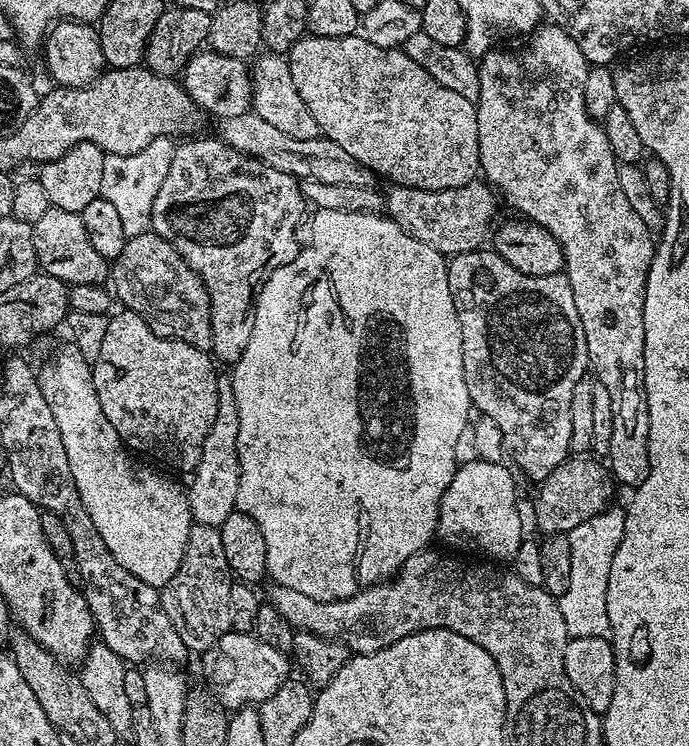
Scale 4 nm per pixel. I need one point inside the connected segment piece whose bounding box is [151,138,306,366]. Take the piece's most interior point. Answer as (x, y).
(234, 220)

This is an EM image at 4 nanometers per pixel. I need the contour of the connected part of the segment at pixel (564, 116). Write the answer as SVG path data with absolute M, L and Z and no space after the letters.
M544 22L537 27L523 41L524 48L517 52L500 52L493 50L487 52L478 60L478 98L474 101L478 114L478 154L480 155L480 172L483 179L513 208L513 213L519 214L523 219L540 224L558 238L564 251L564 272L568 277L570 286L574 290L574 306L578 306L578 318L582 318L582 330L586 334L586 350L588 362L595 379L606 388L610 394L613 416L611 418L610 450L606 457L607 467L610 469L617 485L625 484L628 490L635 490L642 482L646 482L646 474L650 474L650 454L648 453L648 431L650 430L650 414L648 413L648 395L644 385L644 343L646 330L644 329L644 299L646 298L646 278L650 274L652 259L656 253L654 233L638 218L634 206L630 206L626 194L622 194L622 186L618 186L618 161L614 150L610 150L610 138L606 138L604 126L588 112L584 84L588 81L590 67L587 58L578 50L578 42L570 38L570 34L557 24Z

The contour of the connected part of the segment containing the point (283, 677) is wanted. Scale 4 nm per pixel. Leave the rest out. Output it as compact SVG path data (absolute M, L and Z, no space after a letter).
M230 631L222 634L214 646L207 648L202 654L204 660L204 680L216 701L225 709L235 710L258 706L275 694L290 678L290 656L280 652L274 646L262 642L252 632Z

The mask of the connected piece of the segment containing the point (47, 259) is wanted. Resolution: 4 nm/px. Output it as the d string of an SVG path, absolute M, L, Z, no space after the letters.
M48 207L46 214L38 218L38 222L32 225L34 234L34 250L39 271L45 276L53 276L62 283L73 286L75 284L99 284L103 285L110 276L109 261L94 250L90 237L86 235L86 225L82 223L80 213L70 210L58 210Z

